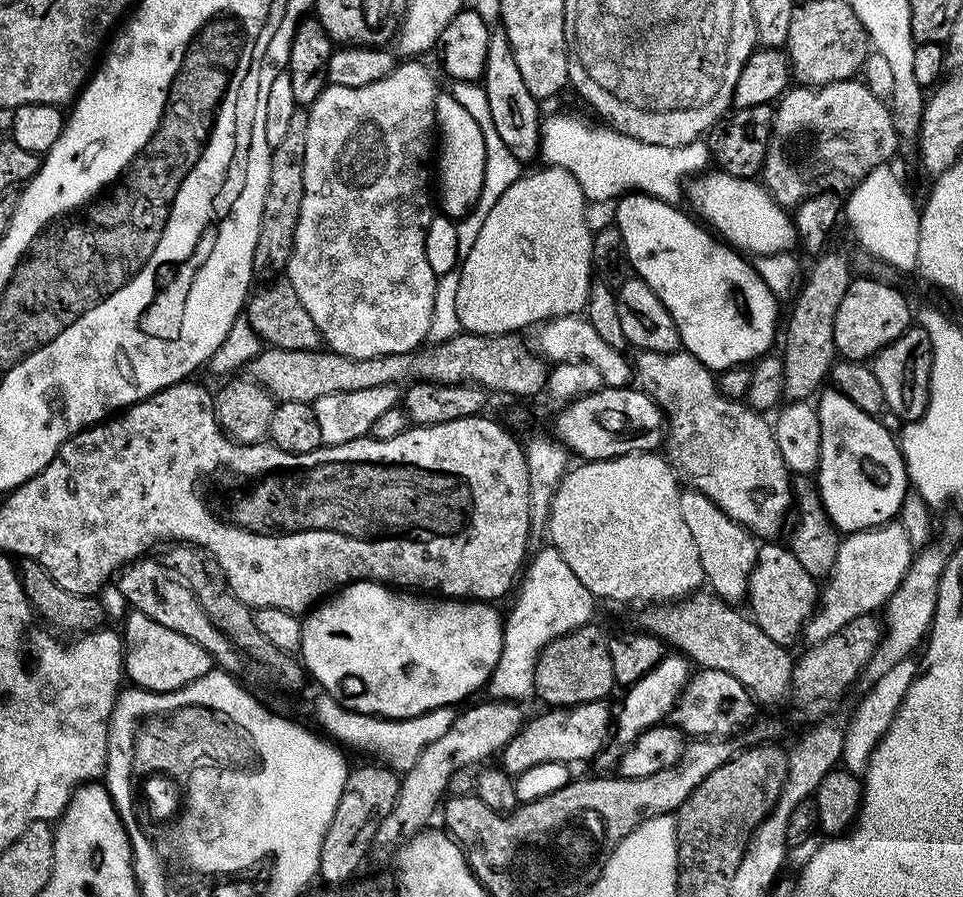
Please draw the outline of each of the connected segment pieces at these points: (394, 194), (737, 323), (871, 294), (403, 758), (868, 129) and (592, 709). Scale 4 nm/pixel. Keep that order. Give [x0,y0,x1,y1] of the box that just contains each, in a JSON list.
[[286,62,438,358],[614,194,778,370],[834,278,914,362],[314,693,458,773],[762,79,902,210],[502,700,614,778]]

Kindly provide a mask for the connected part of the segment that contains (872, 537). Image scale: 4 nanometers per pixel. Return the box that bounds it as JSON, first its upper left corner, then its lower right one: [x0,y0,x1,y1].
[803,522,914,646]

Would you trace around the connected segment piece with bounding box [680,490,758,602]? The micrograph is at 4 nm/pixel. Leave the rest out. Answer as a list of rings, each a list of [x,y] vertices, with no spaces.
[[[684,490],[680,493],[682,522],[686,522],[698,546],[698,558],[702,562],[704,579],[707,587],[720,599],[729,602],[740,602],[748,595],[748,579],[752,567],[756,565],[757,541],[748,529],[734,522],[706,494],[695,490]]]

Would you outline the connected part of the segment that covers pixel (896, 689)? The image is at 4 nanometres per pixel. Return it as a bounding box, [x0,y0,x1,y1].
[842,658,918,774]

